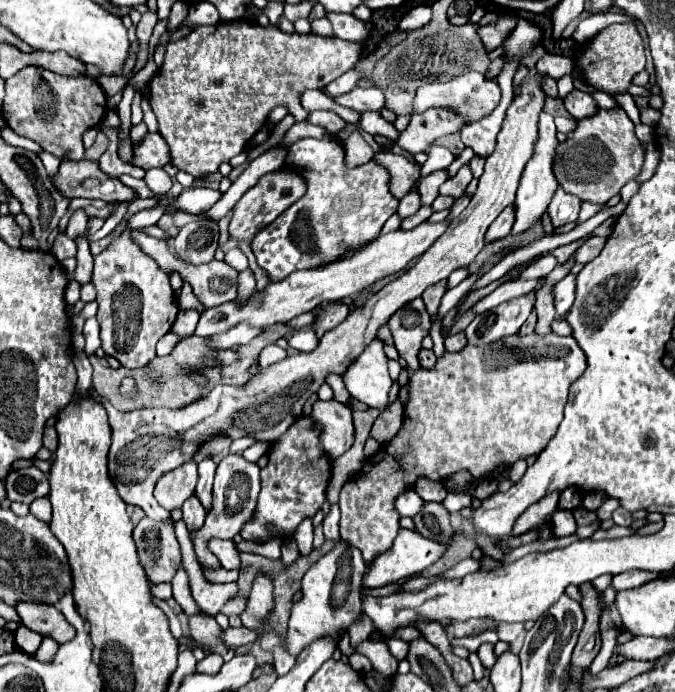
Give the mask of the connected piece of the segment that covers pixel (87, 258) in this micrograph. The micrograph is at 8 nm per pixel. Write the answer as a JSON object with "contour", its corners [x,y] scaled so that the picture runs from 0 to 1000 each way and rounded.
{"contour":[[[114,344],[114,387],[111,387],[111,405],[117,410],[135,408],[135,396],[138,396],[138,370],[132,364],[132,350],[129,344]]]}

